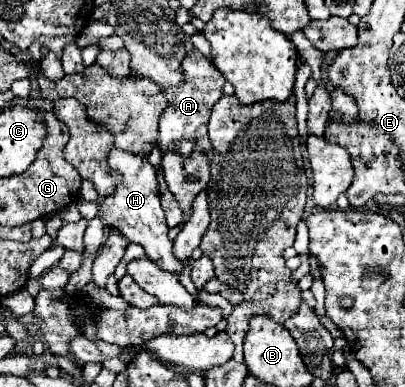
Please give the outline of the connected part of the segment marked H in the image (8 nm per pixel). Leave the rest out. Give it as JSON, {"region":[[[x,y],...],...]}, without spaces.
{"region":[[[109,150],[107,164],[111,172],[117,172],[121,176],[119,186],[111,196],[107,196],[99,204],[99,218],[107,226],[117,226],[123,236],[127,236],[131,242],[141,244],[149,256],[149,260],[155,260],[155,264],[163,270],[171,272],[181,272],[183,266],[181,262],[175,262],[175,256],[171,254],[171,240],[167,236],[169,226],[165,222],[165,214],[159,202],[159,184],[155,178],[155,168],[147,160],[147,152],[133,154],[133,152],[123,152],[123,150]]]}

